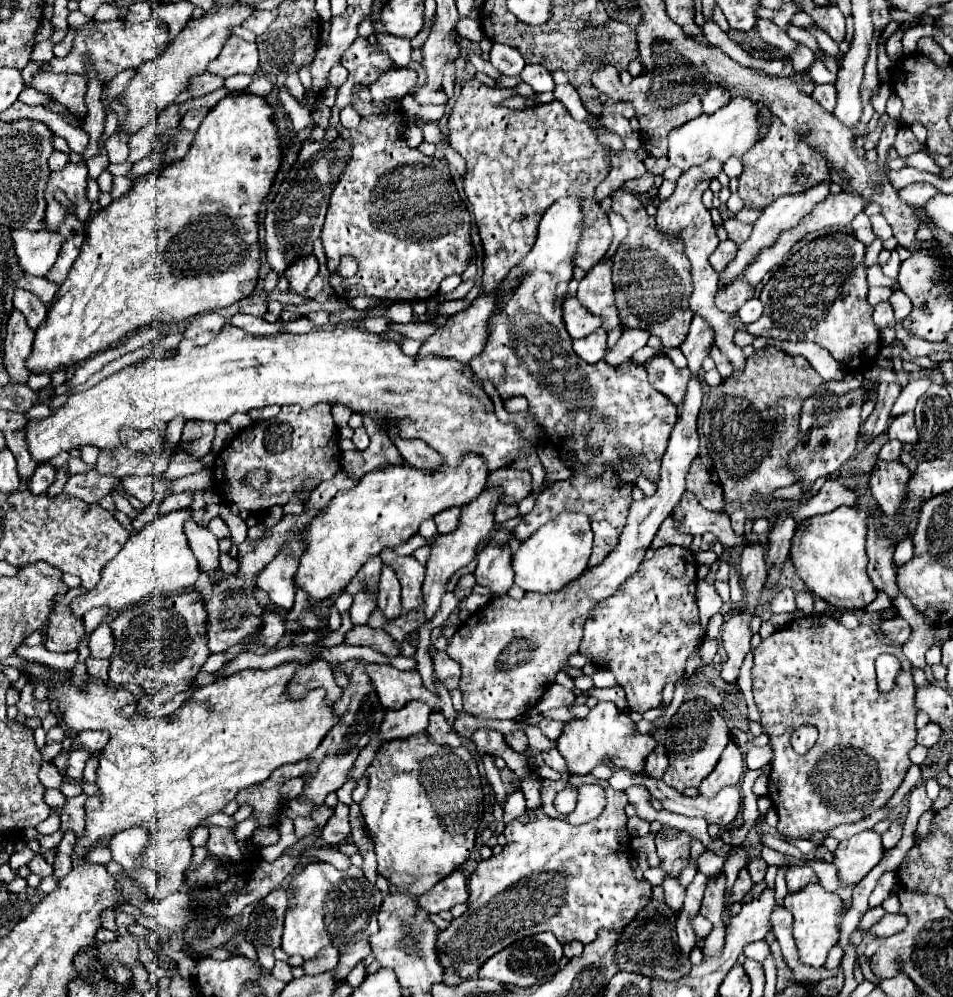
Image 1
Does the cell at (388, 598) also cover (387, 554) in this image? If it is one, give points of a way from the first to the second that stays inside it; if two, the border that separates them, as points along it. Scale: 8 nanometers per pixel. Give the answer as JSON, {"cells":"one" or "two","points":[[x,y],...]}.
{"cells":"two","points":[[383,565],[389,565],[393,569],[395,576],[397,576],[397,578],[399,579],[401,585],[403,612]]}

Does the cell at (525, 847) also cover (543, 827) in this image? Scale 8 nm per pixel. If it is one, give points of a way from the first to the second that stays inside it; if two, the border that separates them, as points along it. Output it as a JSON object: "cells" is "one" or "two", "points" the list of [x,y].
{"cells":"one","points":[[524,845]]}

